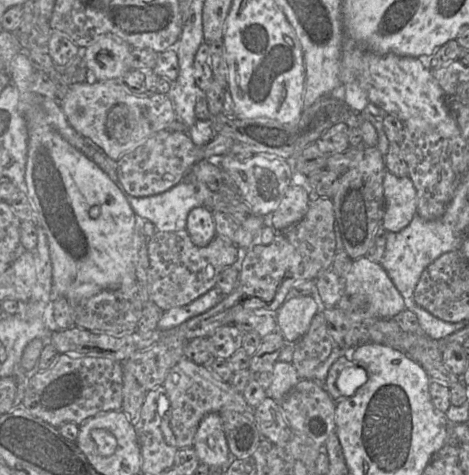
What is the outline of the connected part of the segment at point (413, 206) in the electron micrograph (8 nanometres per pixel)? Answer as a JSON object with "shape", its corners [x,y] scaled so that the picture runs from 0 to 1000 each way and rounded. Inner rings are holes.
{"shape":[[[827,358],[817,379],[823,444],[814,476],[825,488],[859,484],[889,451],[889,404],[872,373],[846,373]]]}

